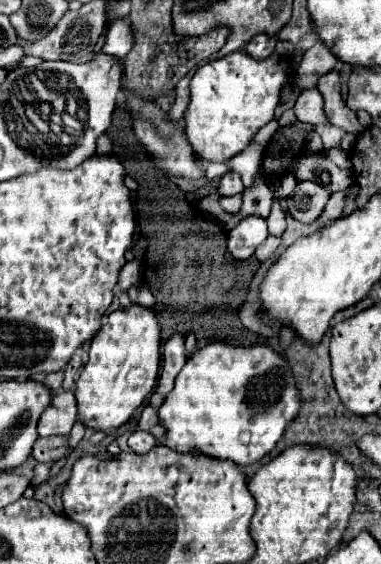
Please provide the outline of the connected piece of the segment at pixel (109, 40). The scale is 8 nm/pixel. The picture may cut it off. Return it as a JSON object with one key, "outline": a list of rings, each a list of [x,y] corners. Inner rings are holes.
{"outline":[[[128,18],[114,20],[106,30],[106,44],[102,48],[104,54],[122,58],[132,48],[132,30],[128,30]]]}

